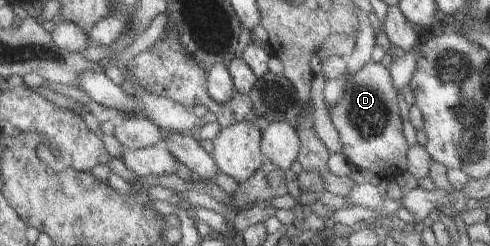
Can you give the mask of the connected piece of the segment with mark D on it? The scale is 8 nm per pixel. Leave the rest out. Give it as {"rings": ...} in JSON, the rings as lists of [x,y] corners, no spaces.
{"rings":[[[370,60],[347,79],[341,101],[335,109],[331,107],[328,114],[349,164],[358,170],[369,170],[382,179],[391,179],[406,172],[409,145],[403,133],[397,95],[399,93],[393,87],[388,69]]]}

